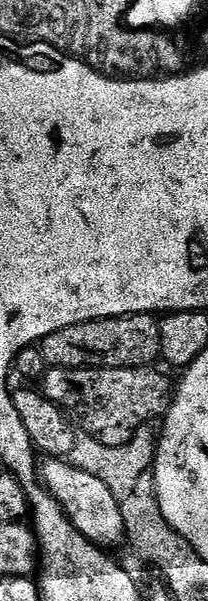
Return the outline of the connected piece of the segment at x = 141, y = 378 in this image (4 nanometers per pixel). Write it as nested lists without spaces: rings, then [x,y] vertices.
[[[151,365],[149,367],[81,367],[80,369],[64,369],[63,367],[50,367],[47,370],[46,376],[40,381],[40,390],[42,394],[48,397],[48,401],[52,401],[56,406],[62,408],[67,415],[70,416],[71,420],[85,434],[93,435],[95,439],[101,439],[104,445],[109,447],[123,447],[126,442],[130,439],[133,439],[135,433],[139,431],[141,427],[153,424],[153,419],[161,420],[165,416],[166,412],[170,410],[170,403],[174,399],[174,392],[176,390],[175,384],[170,383],[170,379],[162,371],[157,371],[159,368],[157,366]]]

